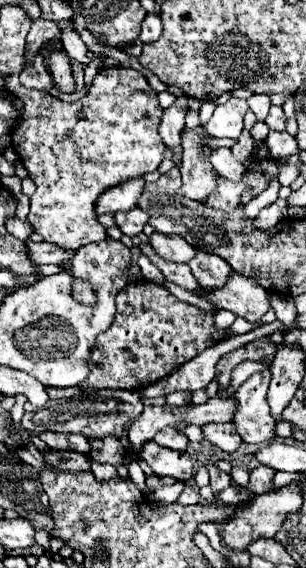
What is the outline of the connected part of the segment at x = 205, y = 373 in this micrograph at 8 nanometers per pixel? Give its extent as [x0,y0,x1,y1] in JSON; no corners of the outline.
[138,322,282,398]

